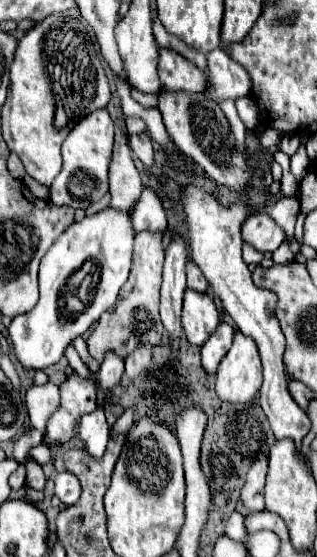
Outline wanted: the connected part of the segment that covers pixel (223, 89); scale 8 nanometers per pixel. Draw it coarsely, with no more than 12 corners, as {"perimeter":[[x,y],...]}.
{"perimeter":[[220,48],[202,92],[220,104],[250,94],[246,70]]}

